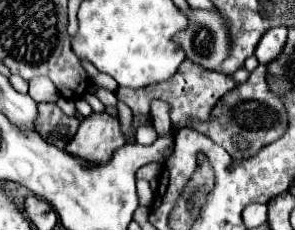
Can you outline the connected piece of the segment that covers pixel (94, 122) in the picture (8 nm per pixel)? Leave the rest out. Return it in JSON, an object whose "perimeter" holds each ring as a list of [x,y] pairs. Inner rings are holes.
{"perimeter":[[[101,112],[81,120],[77,134],[65,150],[73,156],[85,158],[87,162],[107,162],[113,150],[123,146],[125,142],[127,140],[121,130],[119,118]]]}

